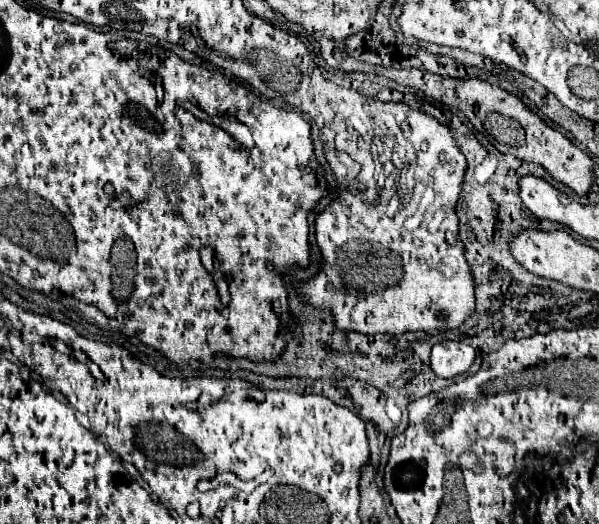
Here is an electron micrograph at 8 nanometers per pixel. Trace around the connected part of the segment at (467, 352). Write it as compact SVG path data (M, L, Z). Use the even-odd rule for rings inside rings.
M444 340L432 348L432 370L440 378L454 378L468 368L476 360L476 350L458 340Z

